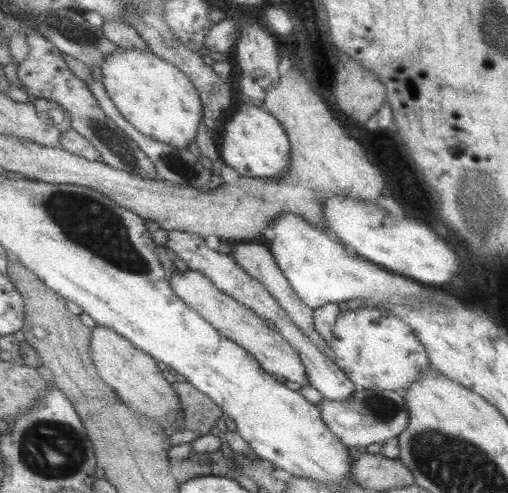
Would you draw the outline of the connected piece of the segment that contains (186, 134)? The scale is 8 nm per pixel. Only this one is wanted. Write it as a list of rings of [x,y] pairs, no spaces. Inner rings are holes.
[[[117,46],[117,49],[111,55],[107,55],[103,62],[105,63],[101,63],[100,82],[117,111],[130,125],[133,125],[134,129],[159,143],[176,148],[194,149],[195,131],[201,121],[202,113],[198,93],[189,78],[171,63],[141,49],[125,49],[125,47]]]

